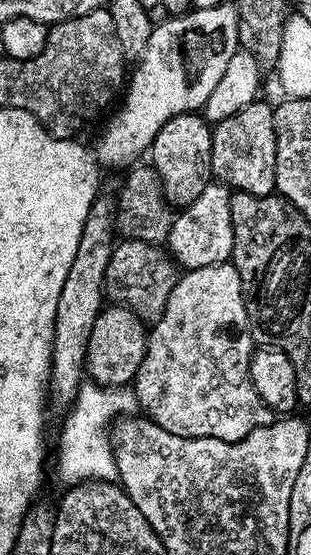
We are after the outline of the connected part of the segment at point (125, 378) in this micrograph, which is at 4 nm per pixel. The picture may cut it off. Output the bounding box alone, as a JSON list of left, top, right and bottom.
[84,304,148,387]

